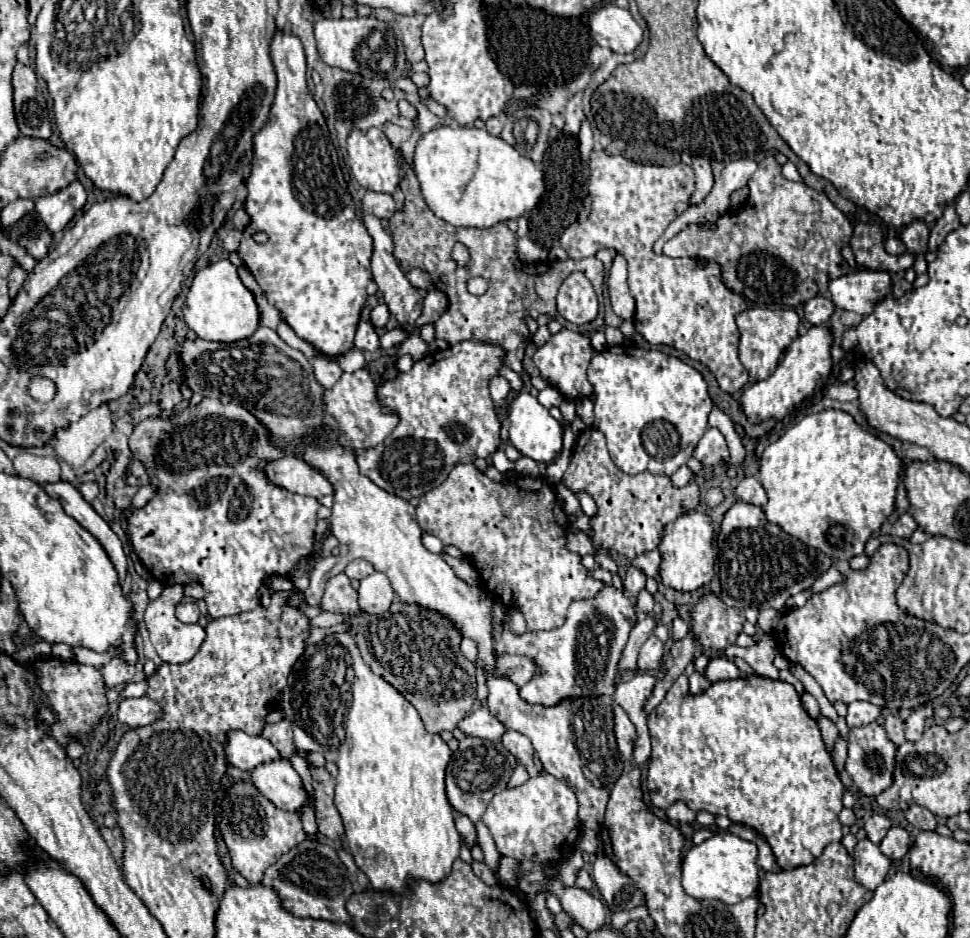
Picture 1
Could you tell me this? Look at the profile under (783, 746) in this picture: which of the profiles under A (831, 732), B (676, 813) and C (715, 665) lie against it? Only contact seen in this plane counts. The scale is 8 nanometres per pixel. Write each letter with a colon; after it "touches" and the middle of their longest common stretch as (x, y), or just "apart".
A: touches (822, 737)
B: touches (684, 802)
C: touches (726, 679)

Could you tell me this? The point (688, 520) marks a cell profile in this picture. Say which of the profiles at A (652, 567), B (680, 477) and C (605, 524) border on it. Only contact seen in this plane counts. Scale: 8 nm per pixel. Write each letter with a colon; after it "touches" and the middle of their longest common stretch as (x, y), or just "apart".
A: touches (660, 561)
B: apart
C: touches (671, 522)

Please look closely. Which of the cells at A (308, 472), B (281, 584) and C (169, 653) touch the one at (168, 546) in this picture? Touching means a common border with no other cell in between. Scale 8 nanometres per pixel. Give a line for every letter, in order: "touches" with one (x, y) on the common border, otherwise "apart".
A: touches (282, 486)
B: touches (276, 574)
C: touches (175, 584)

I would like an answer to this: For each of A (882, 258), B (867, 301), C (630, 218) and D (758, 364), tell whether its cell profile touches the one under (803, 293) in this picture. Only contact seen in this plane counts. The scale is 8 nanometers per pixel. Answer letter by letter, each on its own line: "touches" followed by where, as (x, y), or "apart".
A: touches (852, 232)
B: touches (834, 279)
C: touches (724, 281)
D: touches (771, 308)

